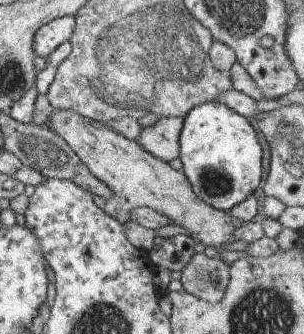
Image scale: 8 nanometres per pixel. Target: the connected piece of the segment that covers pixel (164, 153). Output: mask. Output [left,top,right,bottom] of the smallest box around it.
[136,117,185,163]

